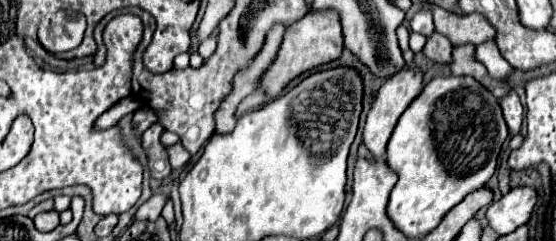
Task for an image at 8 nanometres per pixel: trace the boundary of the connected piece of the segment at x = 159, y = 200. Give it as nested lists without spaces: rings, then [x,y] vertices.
[[[153,195],[149,201],[145,201],[139,211],[135,213],[135,221],[139,219],[145,219],[145,221],[155,221],[161,217],[161,209],[163,205],[167,203],[167,197],[165,195]]]

